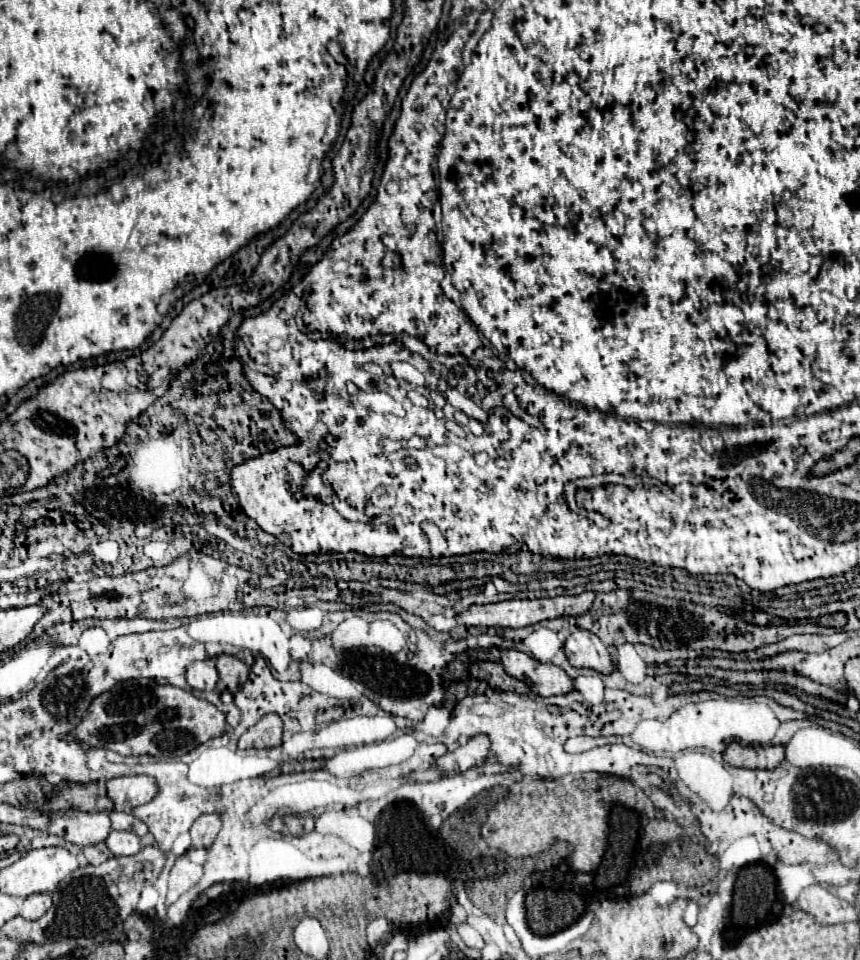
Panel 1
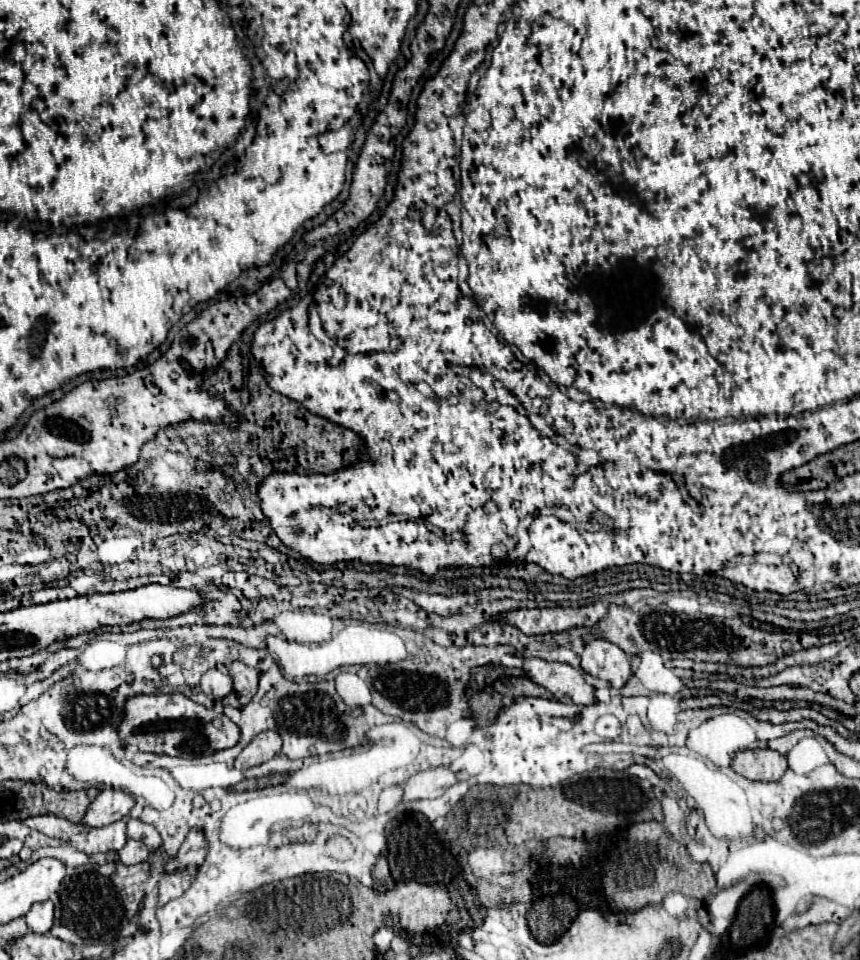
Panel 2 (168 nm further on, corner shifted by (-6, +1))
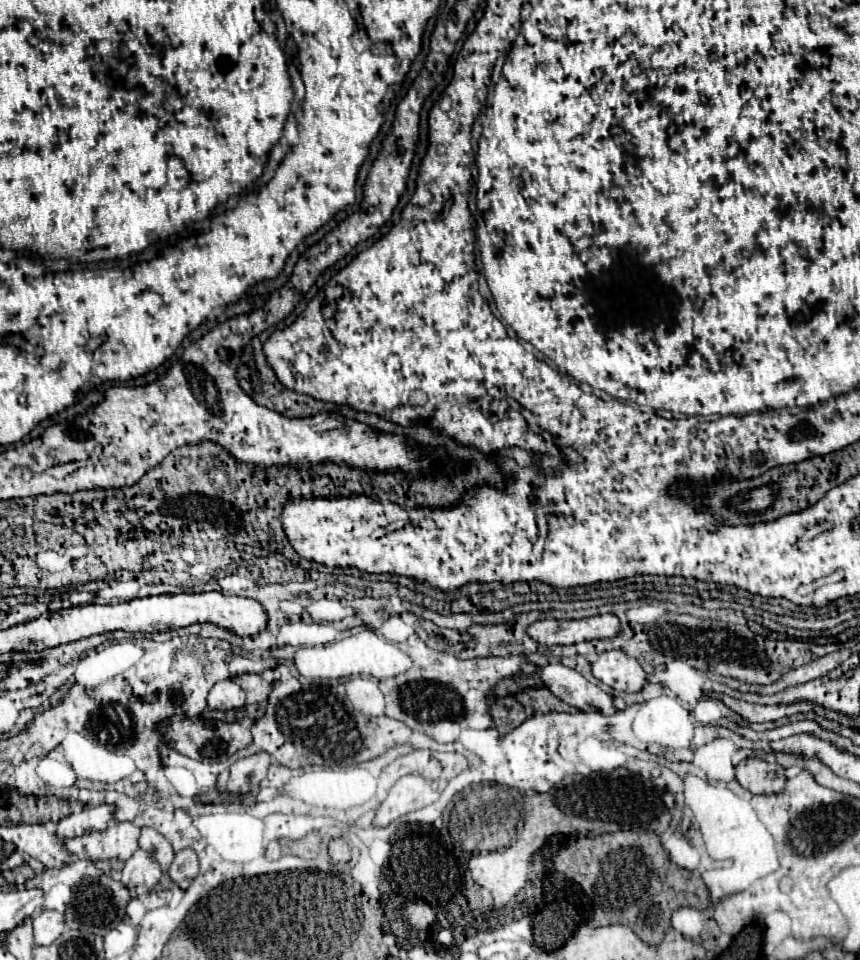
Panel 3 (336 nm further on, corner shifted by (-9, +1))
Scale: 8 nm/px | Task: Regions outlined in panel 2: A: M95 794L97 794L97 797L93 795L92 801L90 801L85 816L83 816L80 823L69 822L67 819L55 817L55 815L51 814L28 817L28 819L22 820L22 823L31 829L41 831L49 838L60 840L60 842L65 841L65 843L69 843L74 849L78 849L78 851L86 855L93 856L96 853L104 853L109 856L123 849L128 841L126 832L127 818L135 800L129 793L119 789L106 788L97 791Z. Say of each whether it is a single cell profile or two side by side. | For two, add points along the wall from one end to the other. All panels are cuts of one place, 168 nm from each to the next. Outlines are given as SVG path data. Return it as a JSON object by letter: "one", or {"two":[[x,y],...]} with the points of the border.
{"A":{"two":[[126,819],[120,818],[98,827],[79,823]]}}

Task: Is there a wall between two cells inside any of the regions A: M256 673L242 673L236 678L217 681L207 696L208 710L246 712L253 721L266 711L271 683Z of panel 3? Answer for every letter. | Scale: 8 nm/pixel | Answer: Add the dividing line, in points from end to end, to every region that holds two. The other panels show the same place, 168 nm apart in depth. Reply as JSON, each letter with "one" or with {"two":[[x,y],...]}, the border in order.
{"A":{"two":[[236,678],[237,684],[242,689],[245,697],[242,710]]}}

